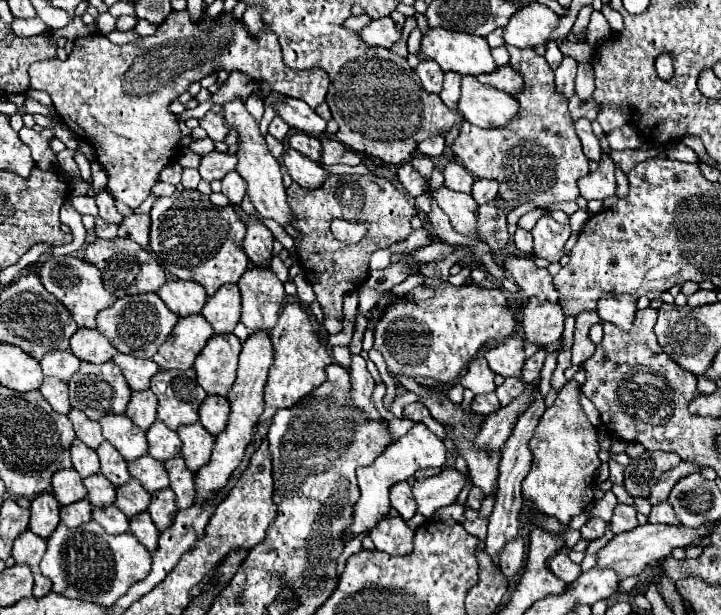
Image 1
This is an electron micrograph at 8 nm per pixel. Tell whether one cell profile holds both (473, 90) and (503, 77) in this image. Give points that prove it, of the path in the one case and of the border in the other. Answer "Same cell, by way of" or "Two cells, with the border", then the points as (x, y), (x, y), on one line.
Two cells, with the border (476, 76), (482, 84), (489, 84), (506, 94), (514, 96)

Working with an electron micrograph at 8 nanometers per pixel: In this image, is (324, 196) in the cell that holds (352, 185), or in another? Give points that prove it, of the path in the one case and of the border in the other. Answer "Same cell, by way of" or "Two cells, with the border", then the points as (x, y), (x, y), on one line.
Same cell, by way of (337, 185)

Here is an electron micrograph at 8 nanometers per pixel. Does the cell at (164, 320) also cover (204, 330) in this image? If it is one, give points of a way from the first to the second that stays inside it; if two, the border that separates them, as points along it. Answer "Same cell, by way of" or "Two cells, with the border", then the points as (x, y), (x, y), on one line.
Two cells, with the border (152, 359), (152, 356), (156, 354), (158, 348), (167, 340), (167, 337), (171, 335), (172, 330), (176, 327), (176, 324), (178, 323), (179, 317)

